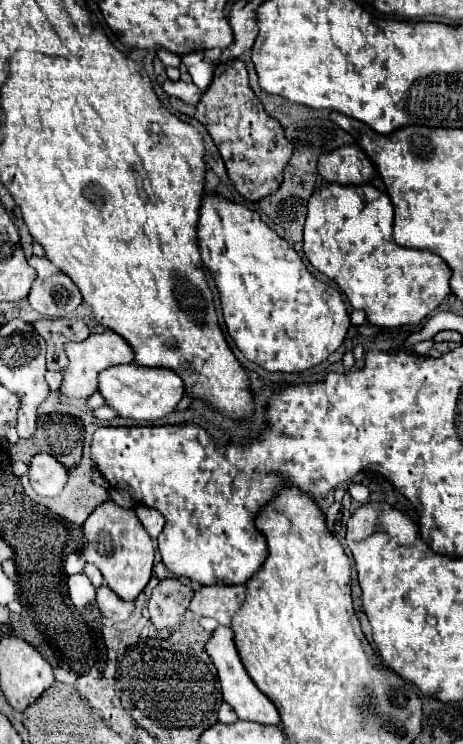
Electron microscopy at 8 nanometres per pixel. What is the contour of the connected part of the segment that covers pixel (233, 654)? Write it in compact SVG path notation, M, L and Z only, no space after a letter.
M219 627L213 637L207 643L207 653L211 655L217 671L219 671L219 683L221 683L221 693L223 699L235 709L235 713L239 715L239 719L243 721L253 721L253 723L261 723L261 725L279 725L281 717L277 713L277 709L273 707L273 703L269 701L269 697L265 697L257 685L251 681L251 677L247 675L245 667L241 665L241 659L237 655L235 643L233 643L233 631L229 627Z

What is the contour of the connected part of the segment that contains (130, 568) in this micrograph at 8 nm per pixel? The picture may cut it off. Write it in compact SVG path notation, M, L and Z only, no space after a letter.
M111 499L101 503L83 525L83 541L85 541L83 555L87 563L93 563L101 571L105 585L115 595L119 595L119 599L135 601L151 579L153 555L155 555L151 537L139 523L135 511L119 507Z

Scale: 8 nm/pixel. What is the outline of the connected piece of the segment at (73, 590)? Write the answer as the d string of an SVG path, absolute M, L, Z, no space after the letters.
M85 573L67 577L67 593L75 607L85 607L95 601L95 587L91 585L91 581L87 579Z

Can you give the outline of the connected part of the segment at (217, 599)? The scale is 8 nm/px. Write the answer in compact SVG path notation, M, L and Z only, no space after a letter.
M207 585L195 591L189 603L189 611L197 617L213 617L219 621L219 625L229 625L243 599L243 585Z

